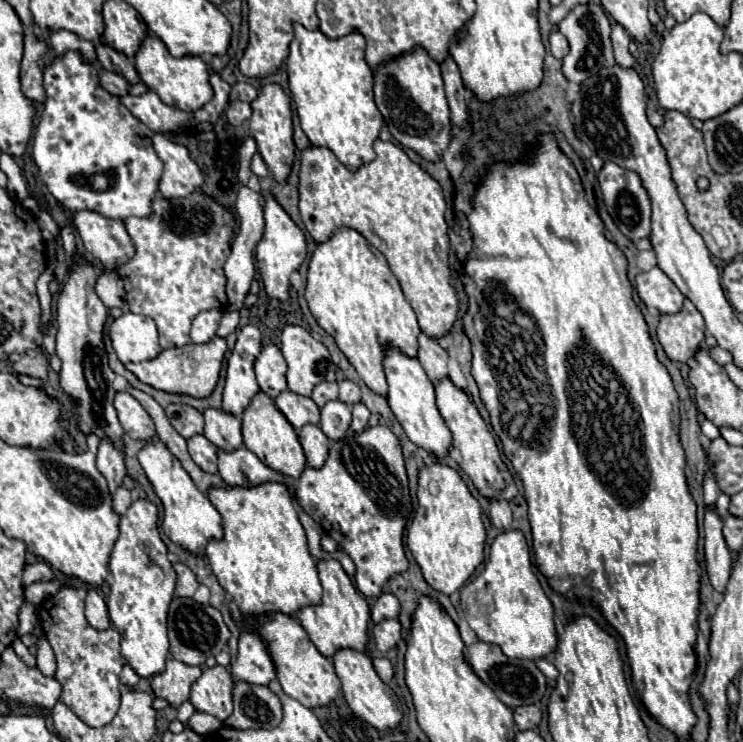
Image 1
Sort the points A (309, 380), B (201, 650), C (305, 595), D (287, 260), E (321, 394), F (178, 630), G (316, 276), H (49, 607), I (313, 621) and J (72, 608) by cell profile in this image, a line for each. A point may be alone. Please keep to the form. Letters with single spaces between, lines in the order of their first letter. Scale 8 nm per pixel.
A
B F
C
D
E
G
H J
I

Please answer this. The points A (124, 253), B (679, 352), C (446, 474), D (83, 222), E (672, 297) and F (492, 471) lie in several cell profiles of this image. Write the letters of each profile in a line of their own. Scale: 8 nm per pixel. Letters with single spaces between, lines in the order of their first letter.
A D
B
C
E
F

